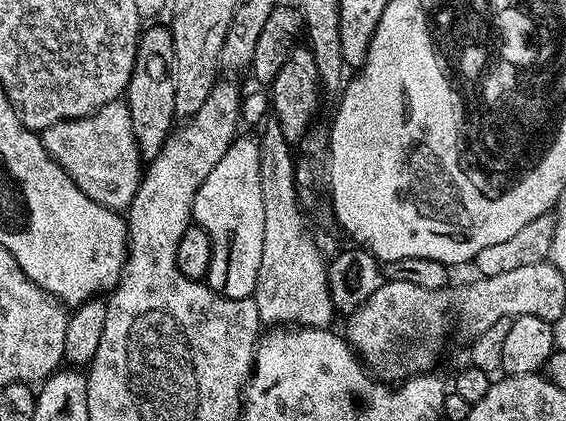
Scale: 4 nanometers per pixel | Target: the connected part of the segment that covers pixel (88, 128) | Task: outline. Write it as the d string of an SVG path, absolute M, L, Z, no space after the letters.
M124 100L109 101L101 108L94 109L84 115L56 121L51 128L40 134L40 139L50 157L64 167L71 180L92 201L98 201L101 205L108 206L109 209L128 210L133 201L133 196L137 194L137 188L141 186L143 180L143 158L135 139L129 106Z

